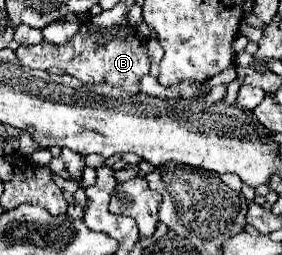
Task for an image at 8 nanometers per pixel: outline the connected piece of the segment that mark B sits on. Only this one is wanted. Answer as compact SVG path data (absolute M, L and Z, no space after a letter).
M82 25L80 33L74 37L74 41L66 45L52 45L52 43L38 43L38 45L20 45L16 49L16 57L20 59L22 65L32 67L32 69L52 69L60 67L68 75L78 77L82 83L104 83L108 81L114 87L120 87L128 93L138 93L140 91L140 79L148 73L148 51L142 41L136 39L130 27L122 27L120 33L106 41L106 45L98 45L96 37L88 33L86 25Z

